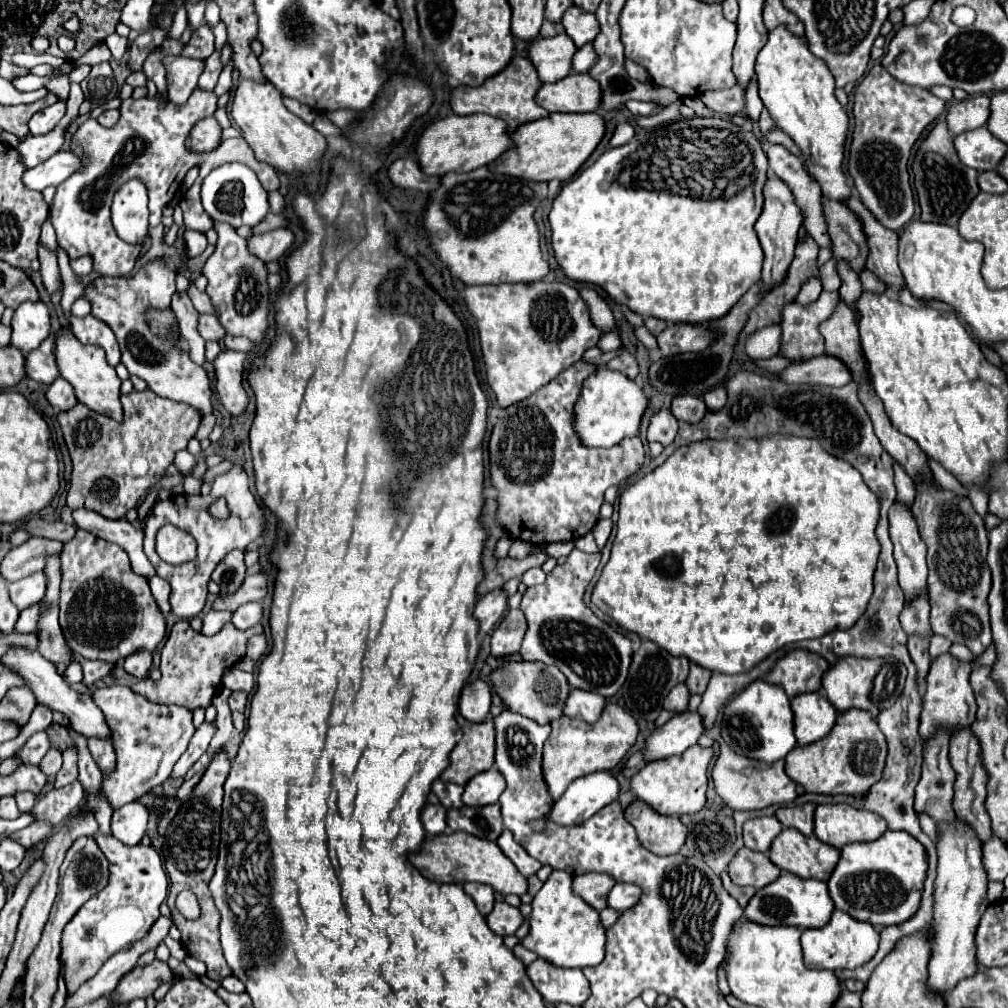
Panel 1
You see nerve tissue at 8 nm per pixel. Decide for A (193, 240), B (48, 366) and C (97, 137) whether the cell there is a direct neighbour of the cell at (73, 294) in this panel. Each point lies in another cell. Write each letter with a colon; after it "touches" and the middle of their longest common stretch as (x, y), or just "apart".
A: apart
B: apart
C: touches (65, 251)

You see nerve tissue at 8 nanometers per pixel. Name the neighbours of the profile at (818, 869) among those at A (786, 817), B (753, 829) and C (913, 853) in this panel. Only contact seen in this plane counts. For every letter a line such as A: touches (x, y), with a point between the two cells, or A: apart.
A: touches (799, 830)
B: touches (773, 840)
C: touches (835, 866)

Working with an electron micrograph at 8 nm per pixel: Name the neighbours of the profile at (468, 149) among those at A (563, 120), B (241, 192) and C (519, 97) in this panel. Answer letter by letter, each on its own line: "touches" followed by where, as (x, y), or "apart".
A: touches (505, 150)
B: apart
C: touches (484, 114)

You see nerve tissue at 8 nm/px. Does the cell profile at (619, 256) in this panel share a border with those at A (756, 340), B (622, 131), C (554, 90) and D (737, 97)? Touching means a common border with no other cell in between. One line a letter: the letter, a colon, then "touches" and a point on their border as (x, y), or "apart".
A: apart
B: touches (626, 143)
C: apart
D: touches (721, 115)

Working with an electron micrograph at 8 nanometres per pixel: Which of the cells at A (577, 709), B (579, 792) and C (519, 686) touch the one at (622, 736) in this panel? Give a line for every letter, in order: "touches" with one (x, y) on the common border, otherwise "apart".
A: touches (585, 720)
B: touches (583, 776)
C: touches (555, 718)

